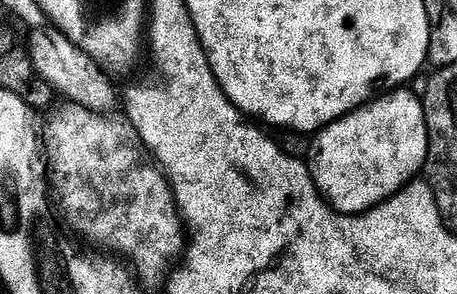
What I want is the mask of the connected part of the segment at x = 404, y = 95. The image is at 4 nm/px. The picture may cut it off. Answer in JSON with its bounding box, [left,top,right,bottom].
[332,90,430,200]

